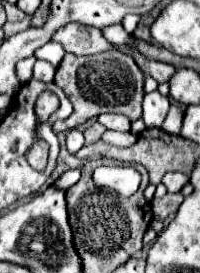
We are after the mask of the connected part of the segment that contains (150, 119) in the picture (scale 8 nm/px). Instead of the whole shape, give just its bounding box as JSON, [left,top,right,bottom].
[143,90,171,128]

